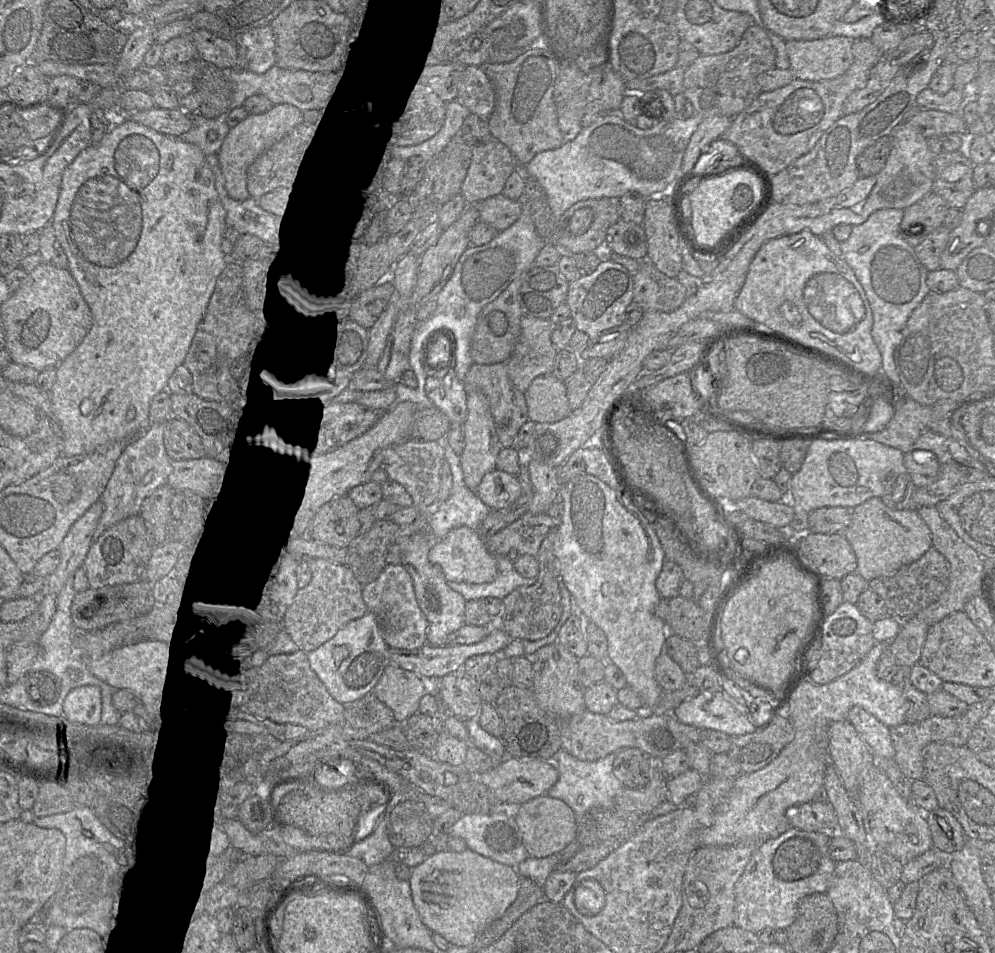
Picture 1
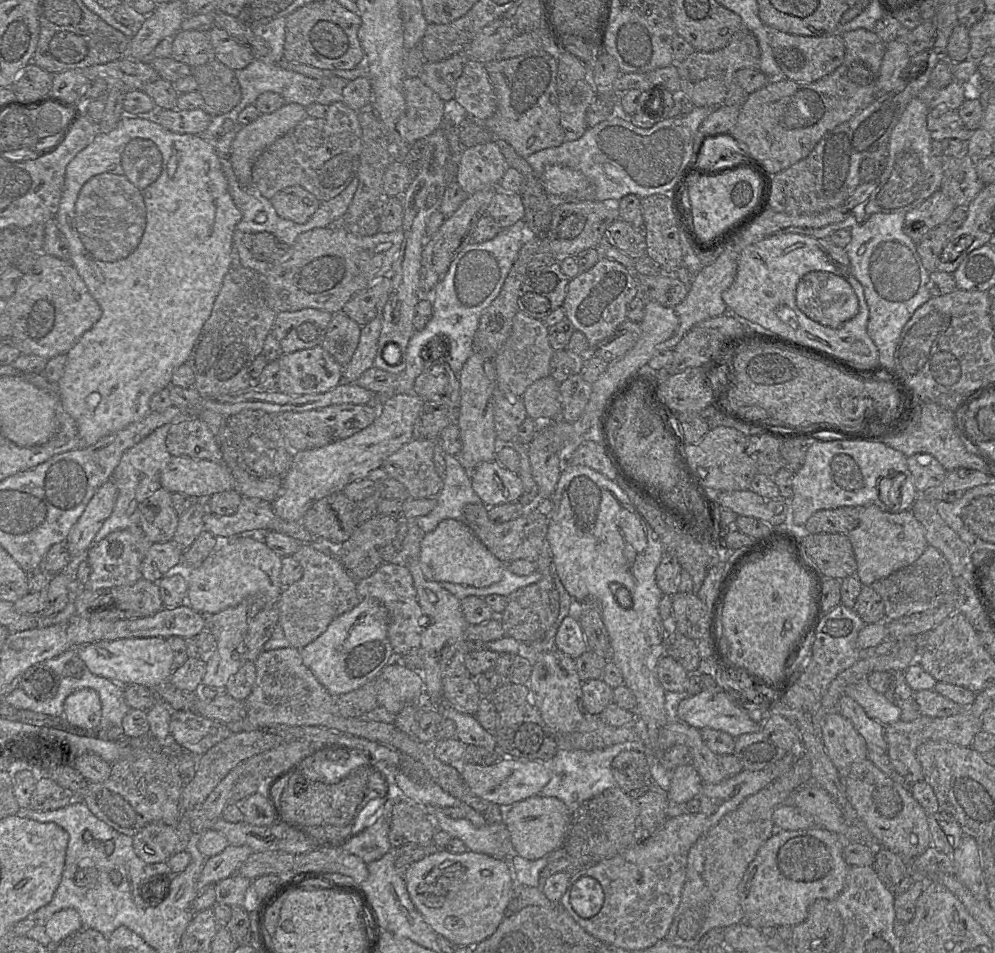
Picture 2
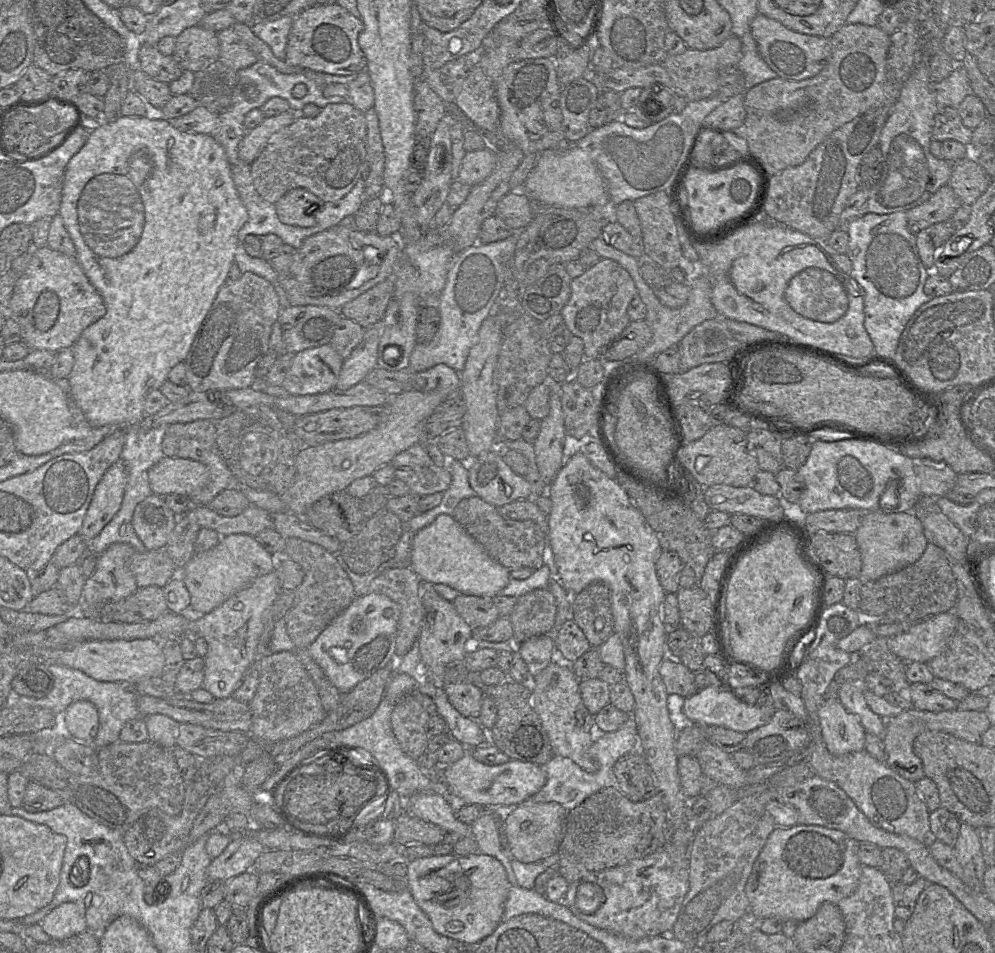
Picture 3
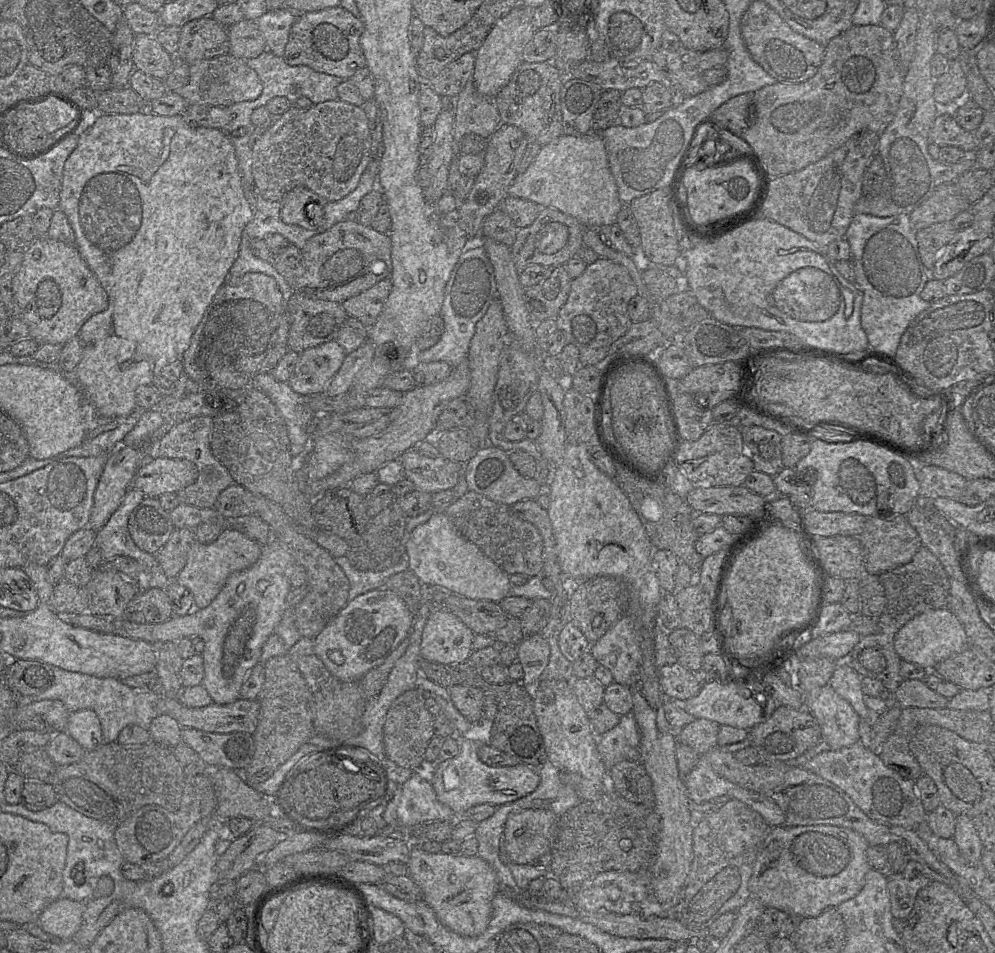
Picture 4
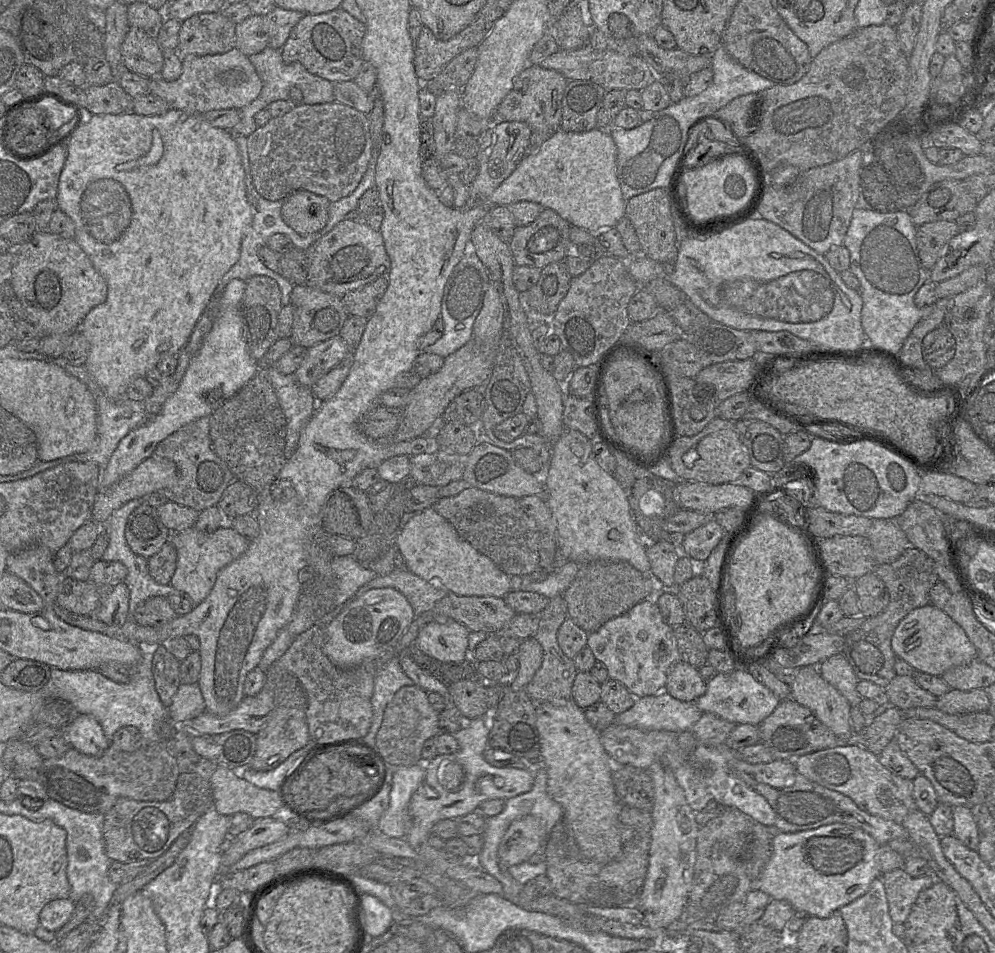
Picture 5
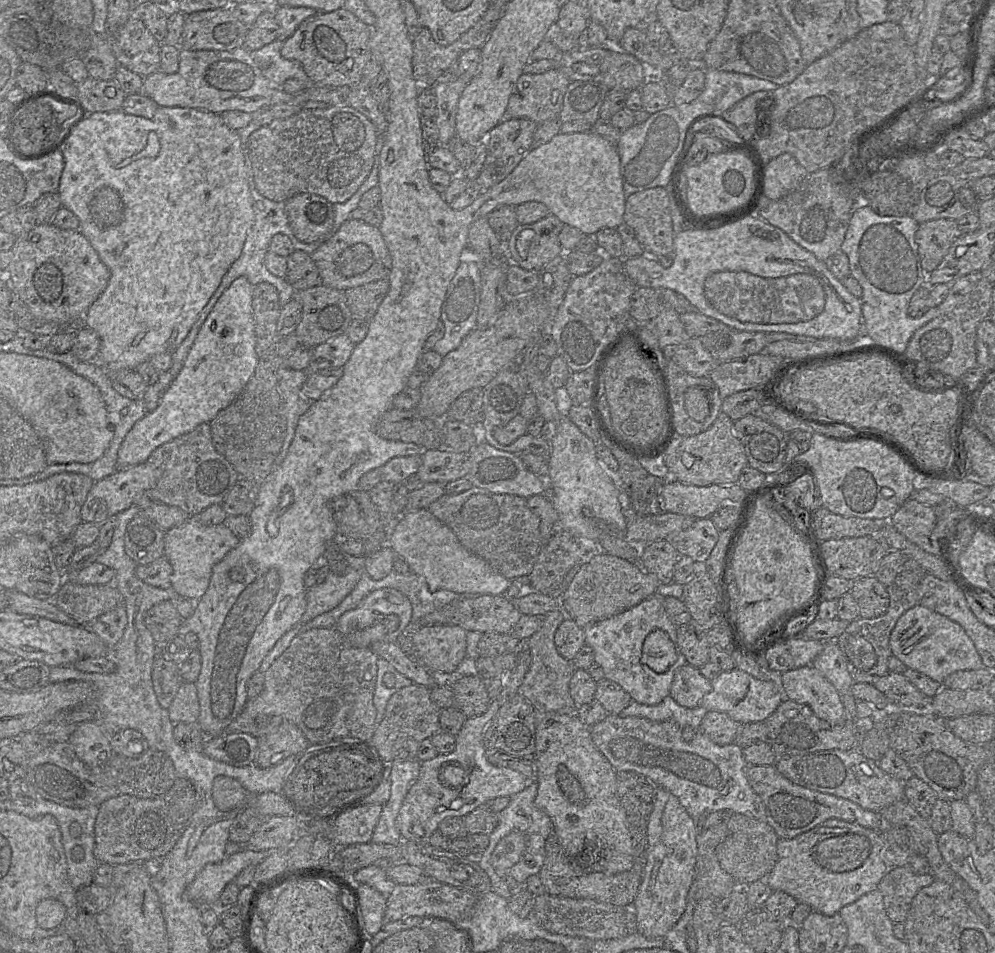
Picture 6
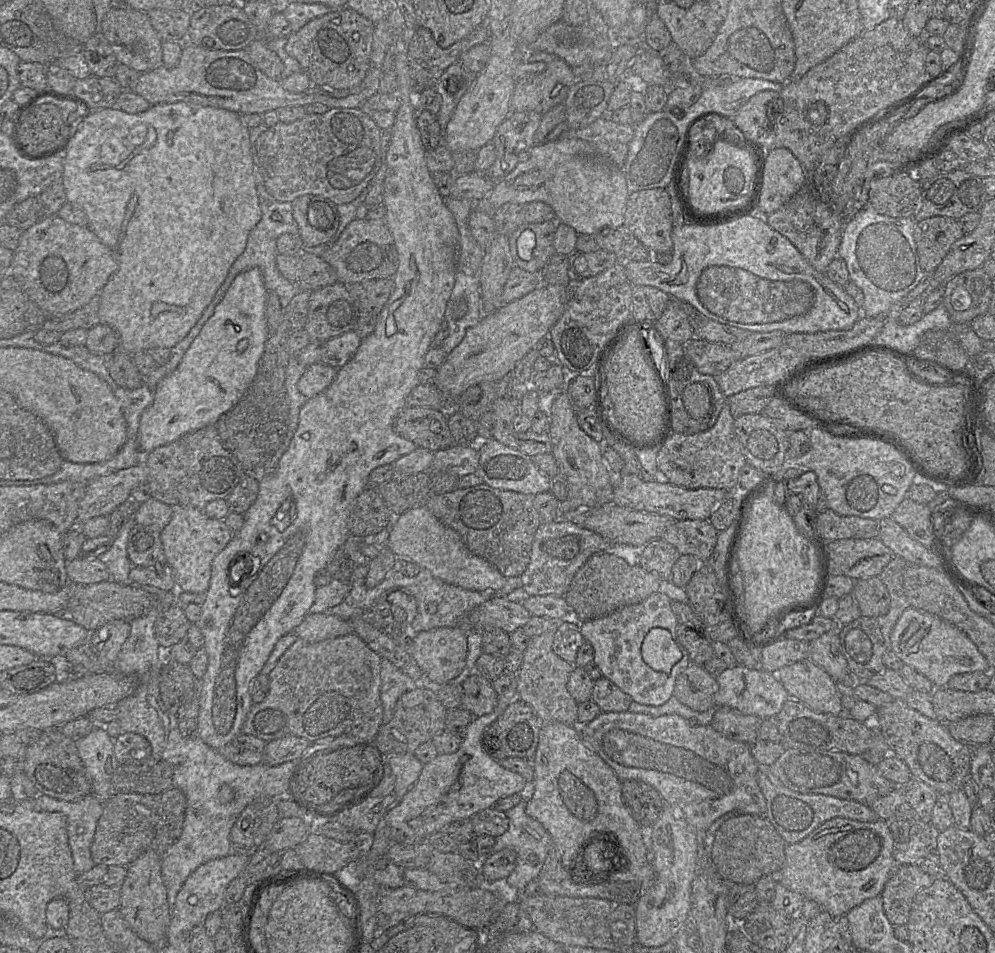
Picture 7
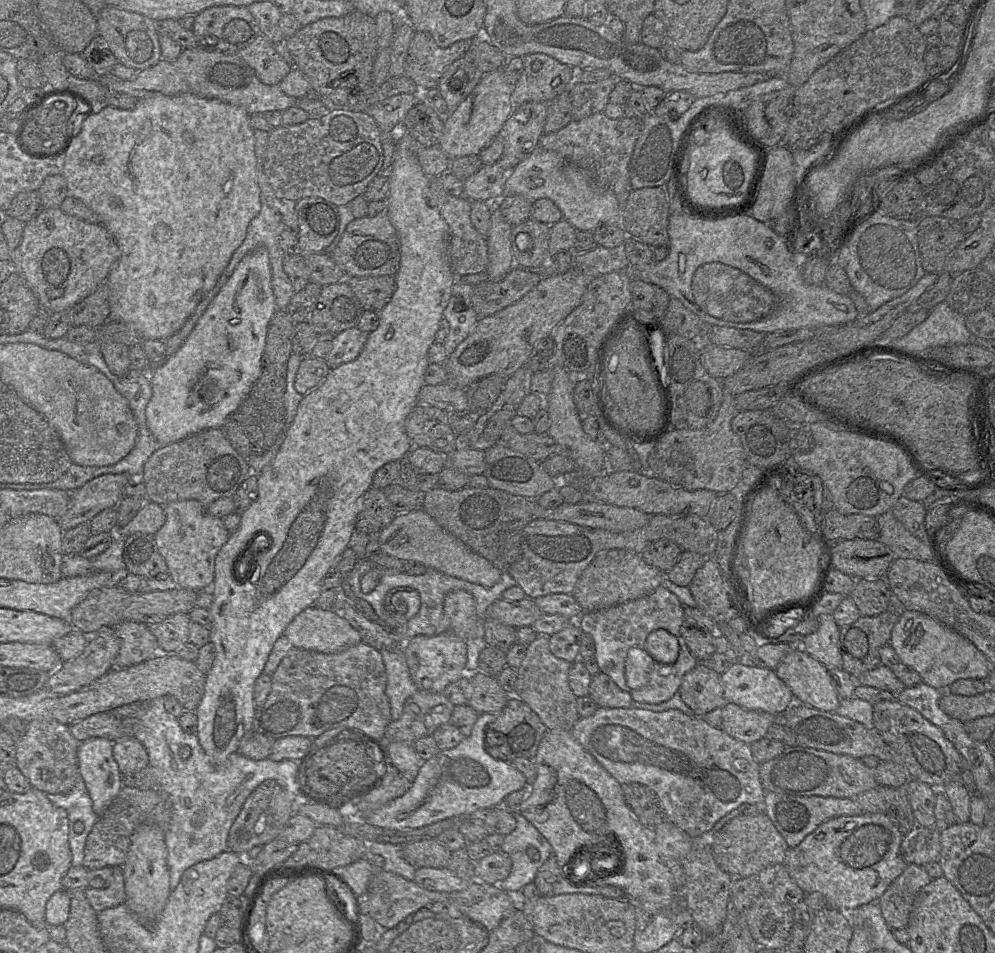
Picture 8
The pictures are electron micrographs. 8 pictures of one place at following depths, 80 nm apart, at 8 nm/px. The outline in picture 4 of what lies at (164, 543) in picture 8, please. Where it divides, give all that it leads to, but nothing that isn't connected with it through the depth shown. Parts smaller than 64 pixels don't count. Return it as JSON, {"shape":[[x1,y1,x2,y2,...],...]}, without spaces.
{"shape":[[226,527,210,544,201,544,196,540,192,542,186,564,174,580,191,592,194,609,203,609,217,596,232,573,252,566,260,553,261,546,247,537,240,528]]}

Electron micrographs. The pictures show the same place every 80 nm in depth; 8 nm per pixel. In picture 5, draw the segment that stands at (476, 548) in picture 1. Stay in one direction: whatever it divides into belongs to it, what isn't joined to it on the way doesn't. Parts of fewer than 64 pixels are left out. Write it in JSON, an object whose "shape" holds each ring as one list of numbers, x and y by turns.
{"shape":[[433,507,412,515,398,533,395,548,405,558,410,572,449,593,504,598,511,591,510,576,462,539,455,528]]}

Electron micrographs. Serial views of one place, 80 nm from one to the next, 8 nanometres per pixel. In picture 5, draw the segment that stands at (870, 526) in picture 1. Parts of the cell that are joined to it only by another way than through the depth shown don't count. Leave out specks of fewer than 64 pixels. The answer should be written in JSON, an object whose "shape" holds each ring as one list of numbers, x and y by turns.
{"shape":[[873,519,868,539,875,554,876,566,895,561,911,547,895,520]]}

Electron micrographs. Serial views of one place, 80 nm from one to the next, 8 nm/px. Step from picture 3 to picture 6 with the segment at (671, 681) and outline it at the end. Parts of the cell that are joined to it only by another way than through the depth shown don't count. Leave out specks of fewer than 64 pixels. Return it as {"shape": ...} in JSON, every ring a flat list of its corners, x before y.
{"shape":[[686,663,675,673,670,696,684,707,696,708,711,690,712,682,701,674,699,668]]}

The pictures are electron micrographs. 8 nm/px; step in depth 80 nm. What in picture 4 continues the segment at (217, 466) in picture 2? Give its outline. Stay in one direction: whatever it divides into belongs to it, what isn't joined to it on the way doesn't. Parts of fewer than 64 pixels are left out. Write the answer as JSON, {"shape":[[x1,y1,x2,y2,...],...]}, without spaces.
{"shape":[[156,456,137,470,131,487,140,489,146,497,158,498,164,493,179,493,198,477,196,465,186,459]]}

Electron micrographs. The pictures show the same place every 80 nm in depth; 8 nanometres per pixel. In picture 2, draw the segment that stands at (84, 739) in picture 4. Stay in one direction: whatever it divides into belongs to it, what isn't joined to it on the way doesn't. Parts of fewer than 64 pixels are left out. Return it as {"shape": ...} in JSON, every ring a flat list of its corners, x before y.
{"shape":[[84,688,70,694,64,701,63,716,69,725,87,732,97,730,101,720,101,701,92,688]]}

